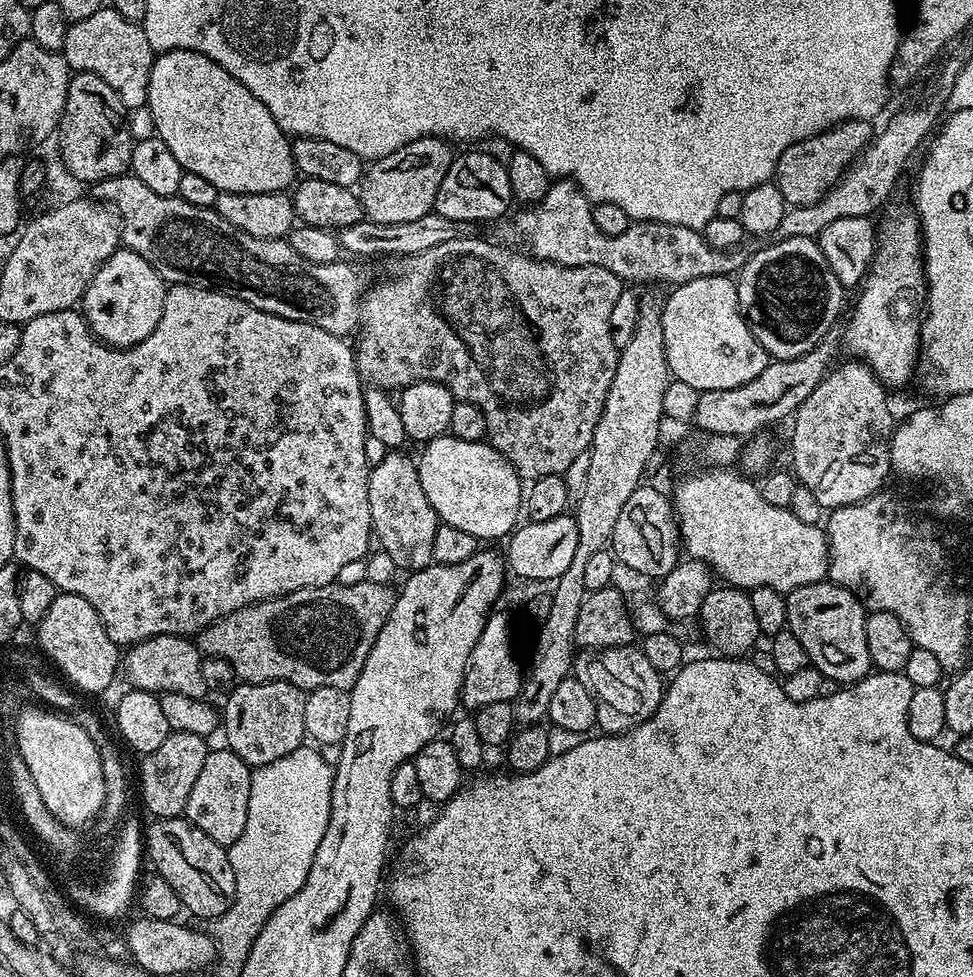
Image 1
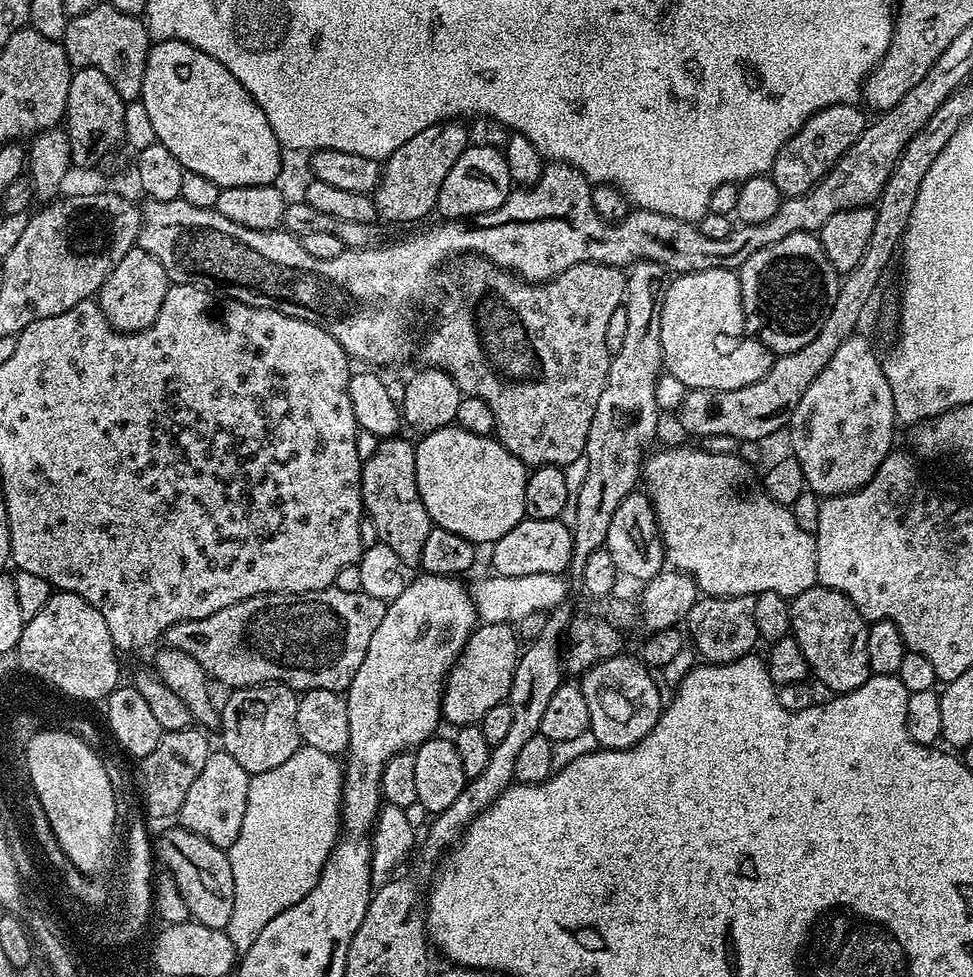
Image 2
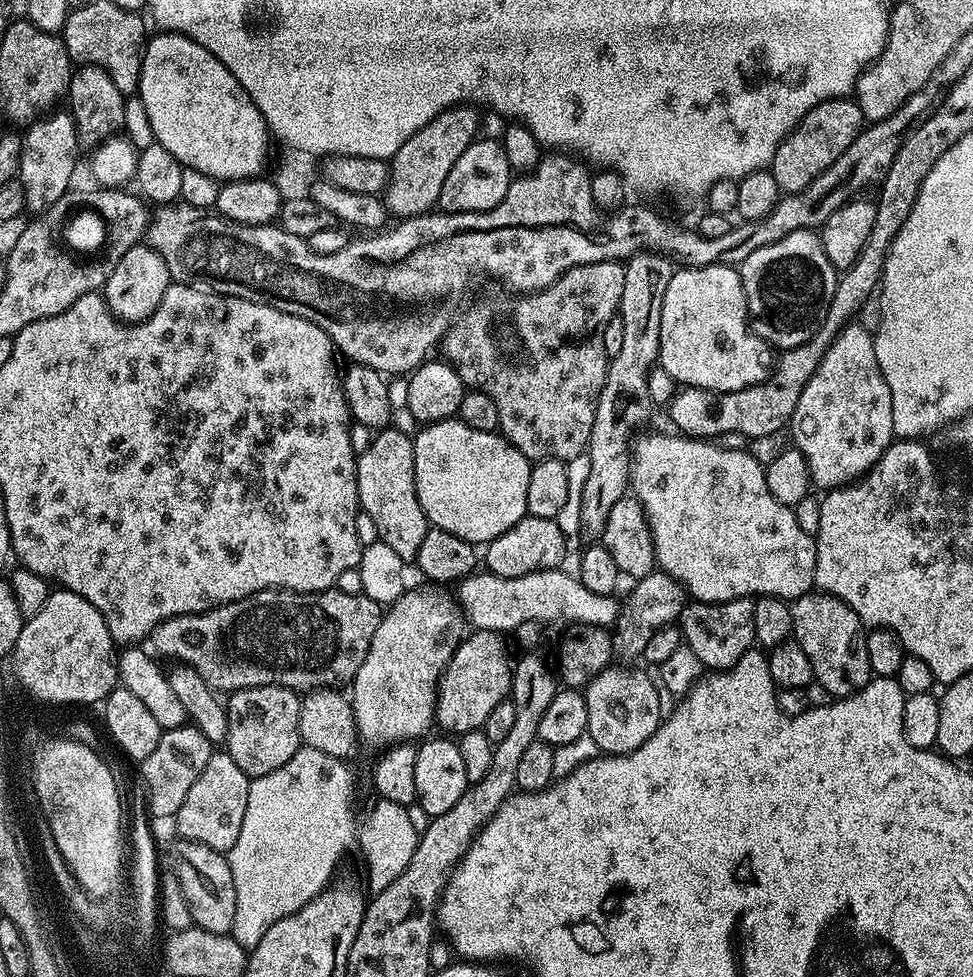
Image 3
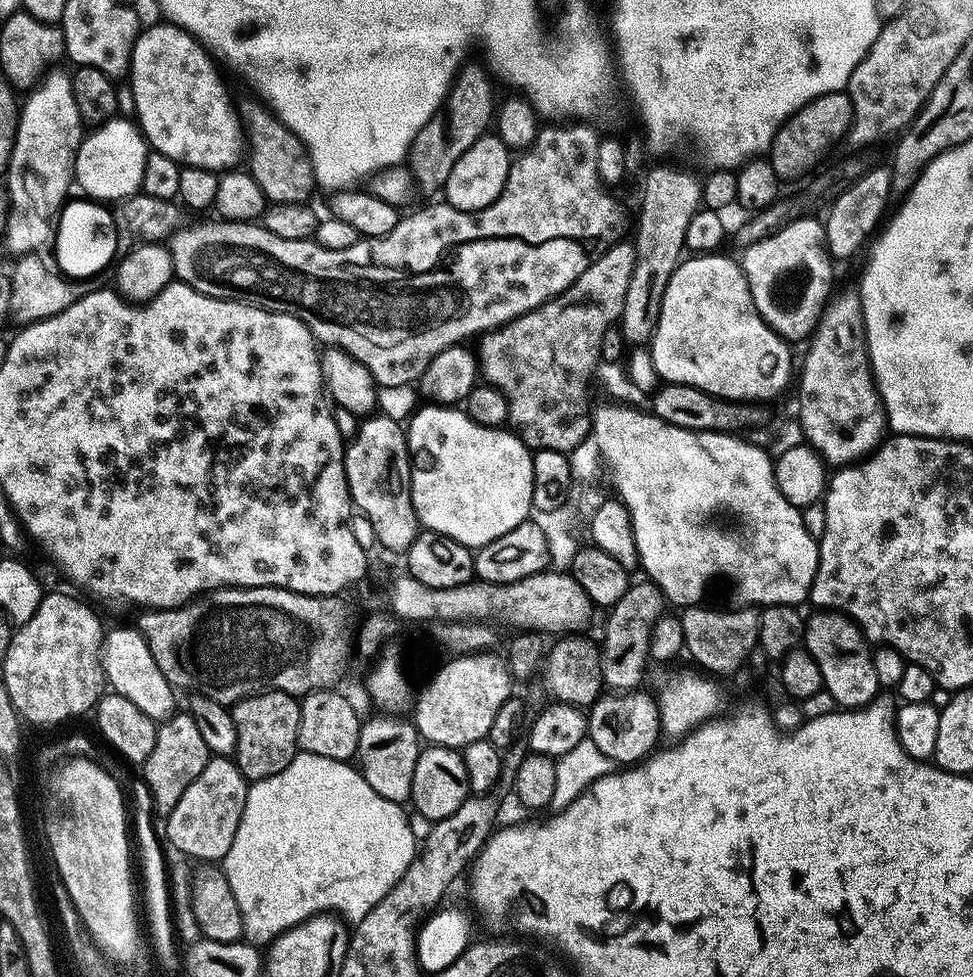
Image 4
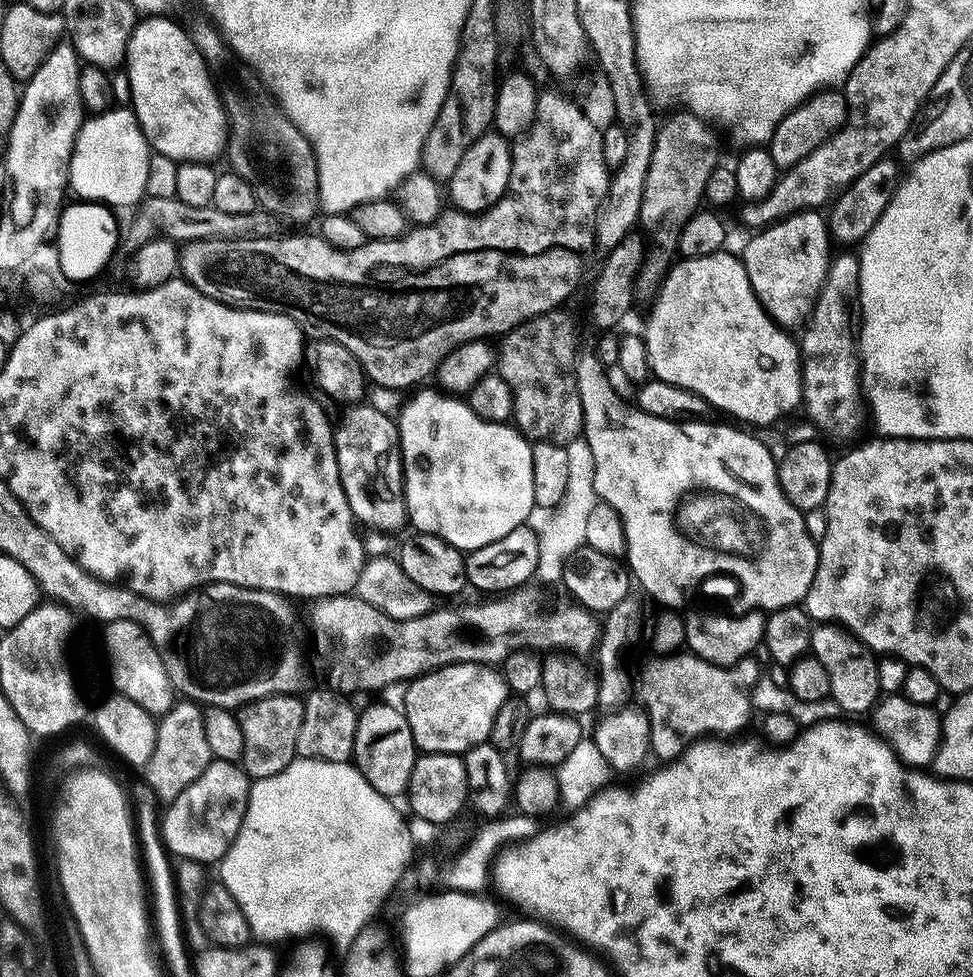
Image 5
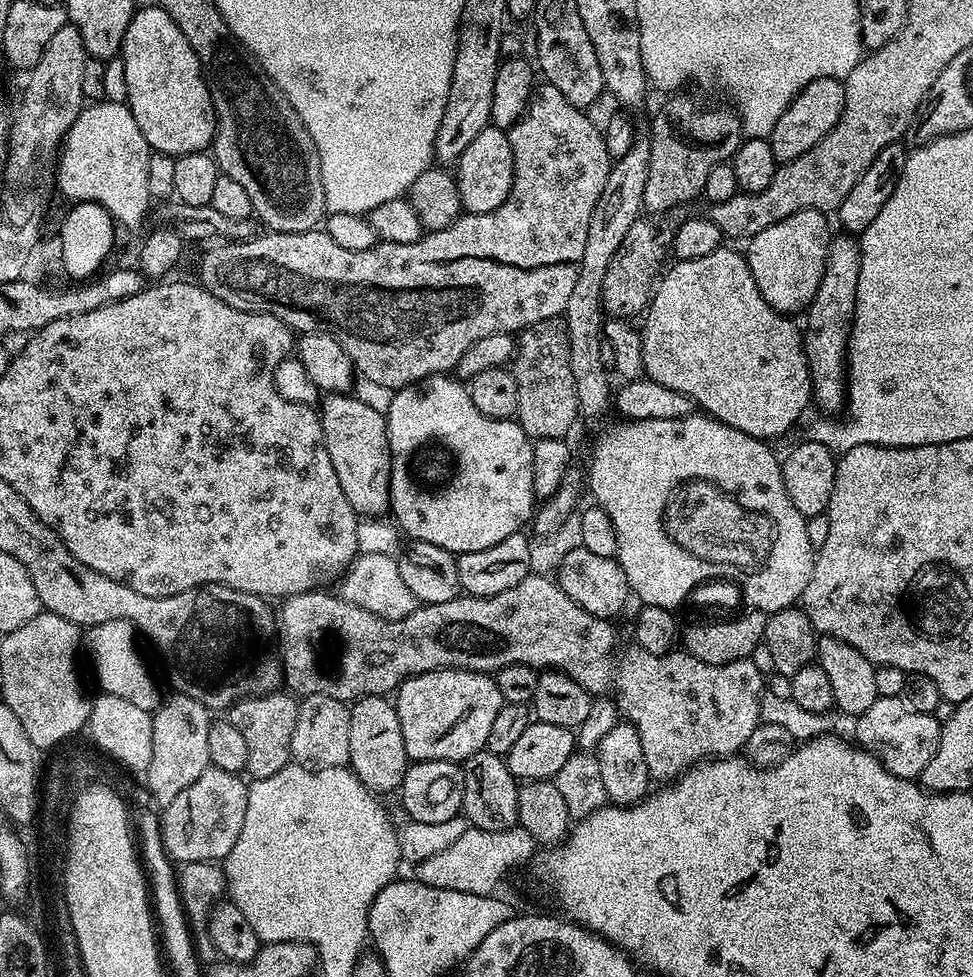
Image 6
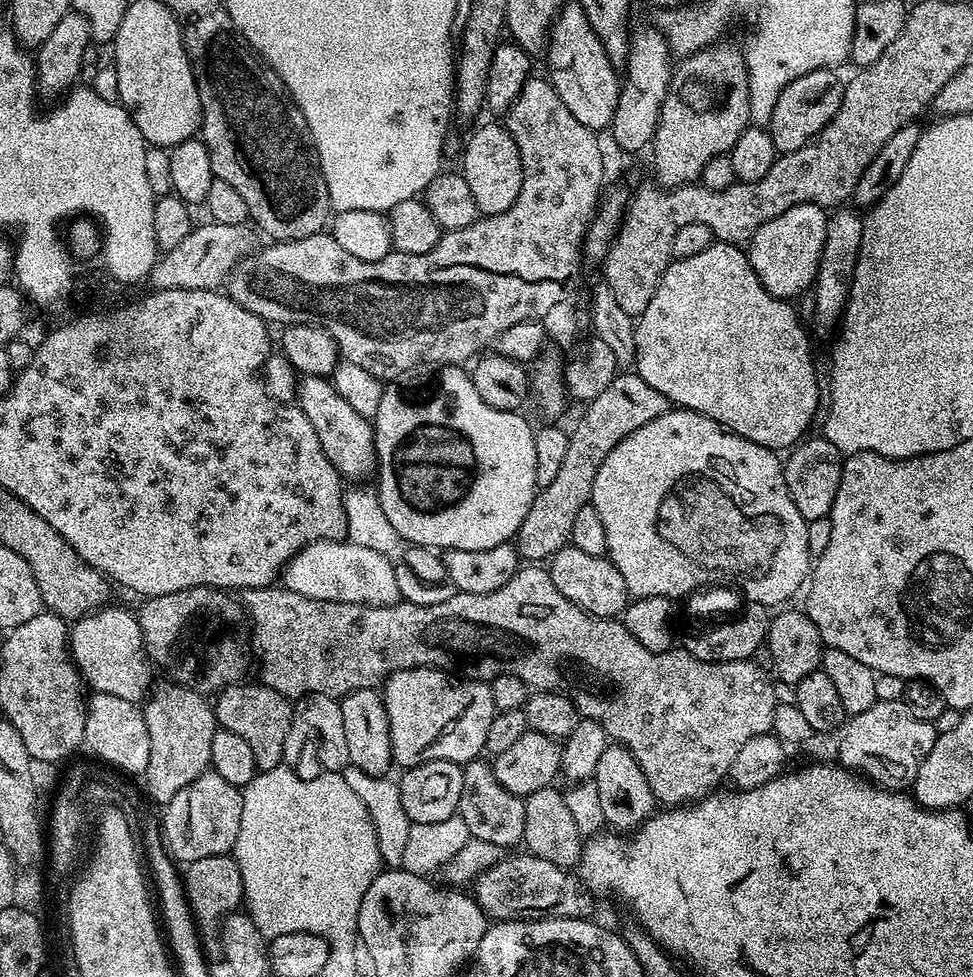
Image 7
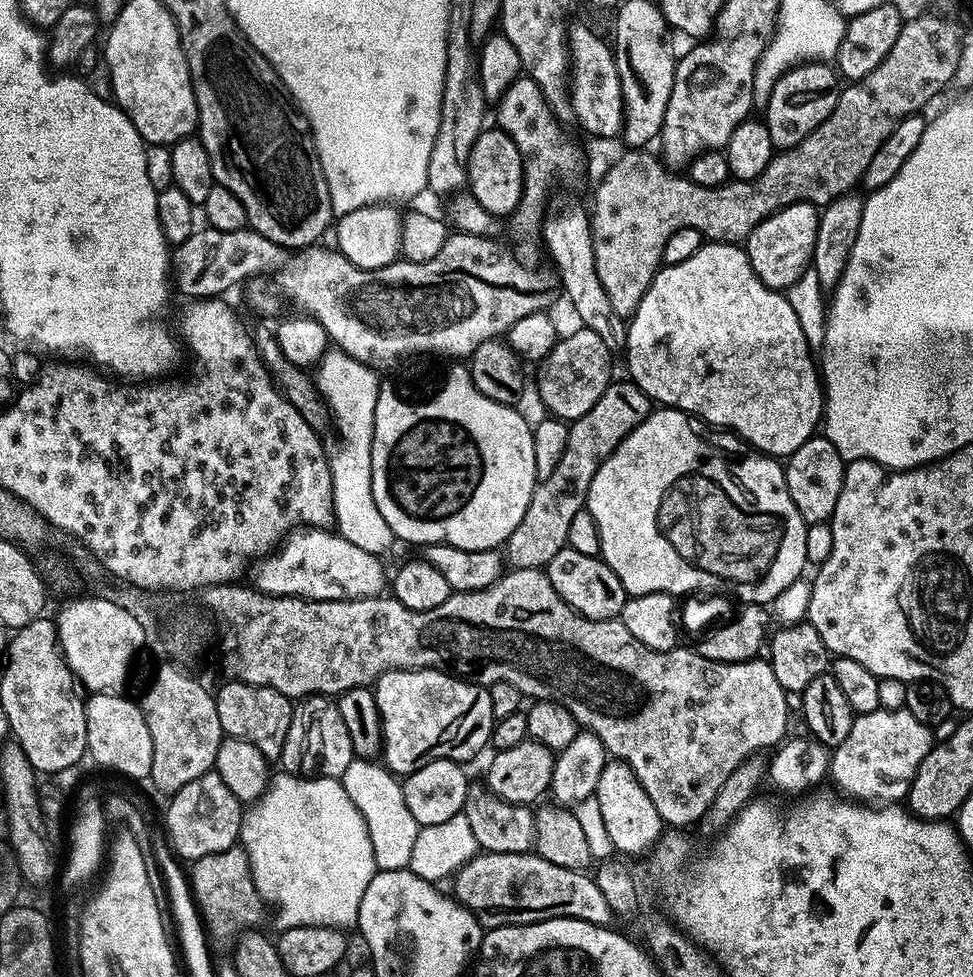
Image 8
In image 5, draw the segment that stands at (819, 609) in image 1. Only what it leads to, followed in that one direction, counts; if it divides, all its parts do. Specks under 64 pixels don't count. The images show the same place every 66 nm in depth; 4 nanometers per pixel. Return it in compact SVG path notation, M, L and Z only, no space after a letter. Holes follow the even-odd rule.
M820 622L812 629L811 655L822 662L830 678L830 697L841 707L842 713L868 712L881 699L878 686L877 657L853 632L836 622Z

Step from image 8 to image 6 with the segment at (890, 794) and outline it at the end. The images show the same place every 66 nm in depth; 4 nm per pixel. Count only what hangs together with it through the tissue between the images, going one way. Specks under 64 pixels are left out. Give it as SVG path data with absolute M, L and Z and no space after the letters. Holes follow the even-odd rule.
M877 696L870 710L855 717L856 736L861 740L857 741L868 750L875 749L875 744L881 744L888 748L890 755L900 759L902 767L912 771L909 773L919 774L938 750L941 721L936 718L933 713L914 710L904 696Z

